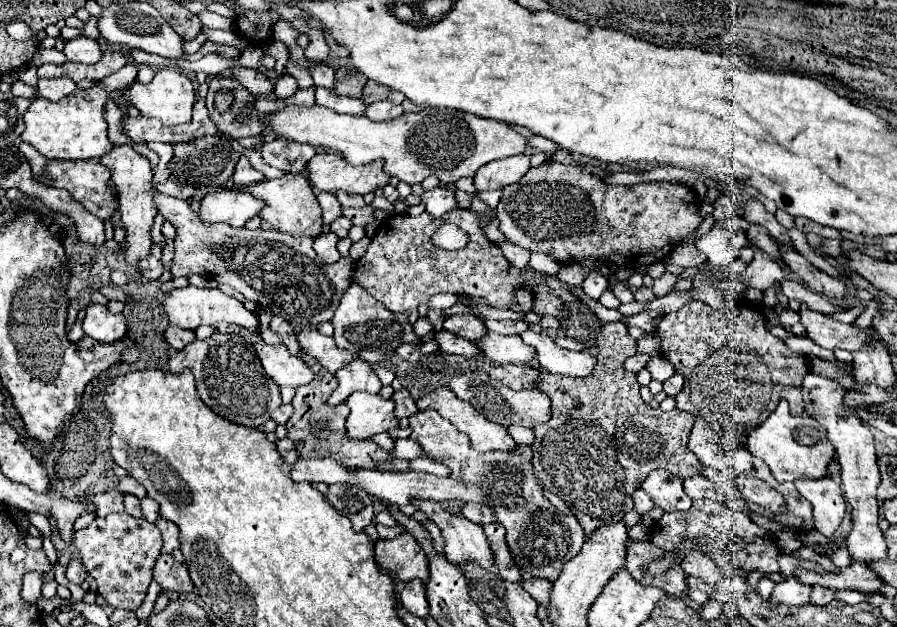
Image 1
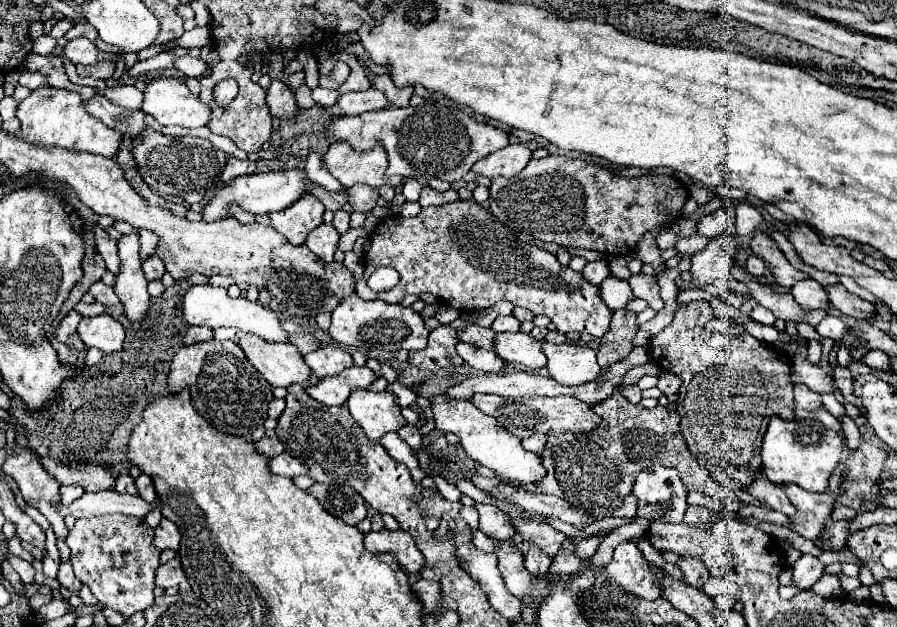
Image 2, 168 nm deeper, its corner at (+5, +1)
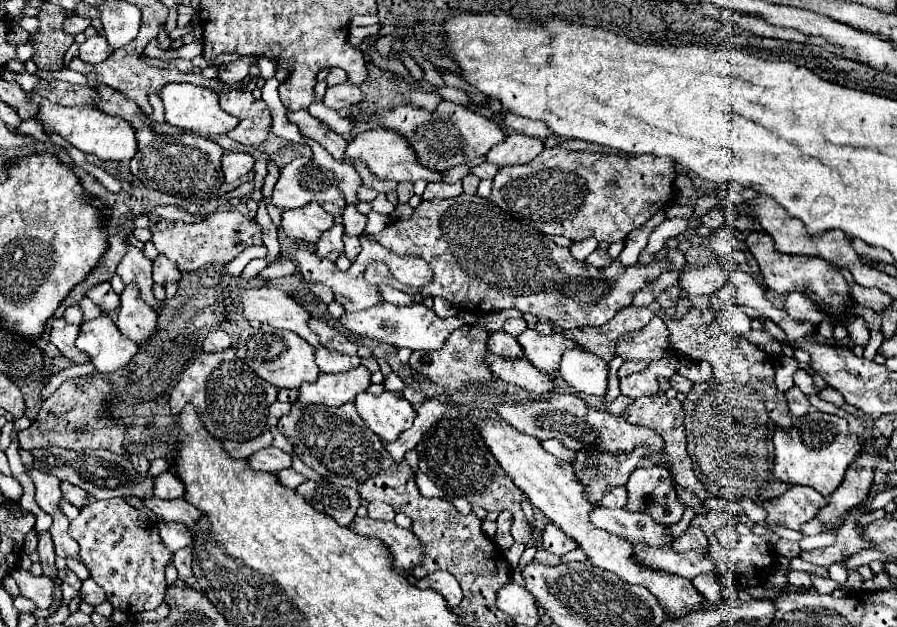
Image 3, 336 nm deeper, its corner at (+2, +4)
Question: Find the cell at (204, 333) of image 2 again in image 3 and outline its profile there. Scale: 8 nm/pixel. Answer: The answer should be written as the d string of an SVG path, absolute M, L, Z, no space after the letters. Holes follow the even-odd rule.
M222 328L210 330L210 334L204 340L204 352L222 352L222 350L226 350L230 346L232 346L232 340Z

